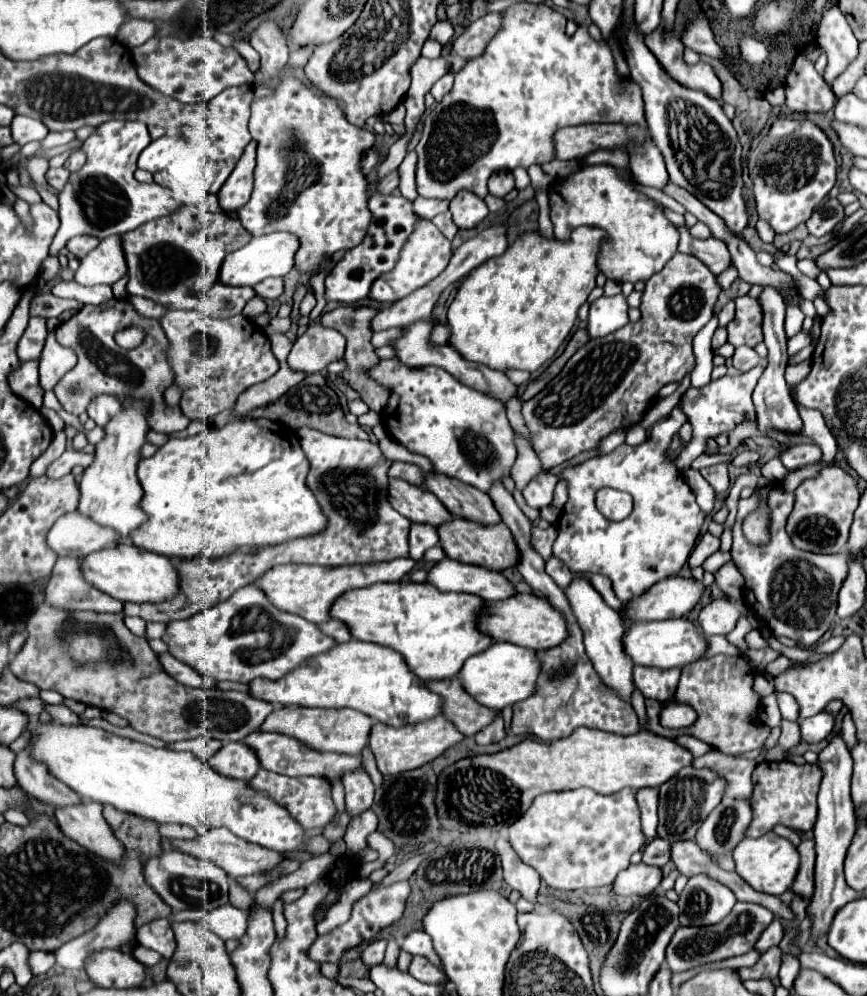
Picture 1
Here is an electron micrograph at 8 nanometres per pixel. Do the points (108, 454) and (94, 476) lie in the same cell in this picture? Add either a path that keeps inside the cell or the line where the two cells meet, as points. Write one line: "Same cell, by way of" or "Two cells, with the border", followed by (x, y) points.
Same cell, by way of (97, 468)

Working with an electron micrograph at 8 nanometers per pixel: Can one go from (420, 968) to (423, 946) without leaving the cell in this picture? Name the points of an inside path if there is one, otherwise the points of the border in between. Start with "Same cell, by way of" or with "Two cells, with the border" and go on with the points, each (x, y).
Two cells, with the border (412, 954), (424, 956), (427, 960), (429, 960), (429, 962), (431, 962), (431, 964), (434, 964), (438, 969), (440, 969), (442, 973), (444, 973)

